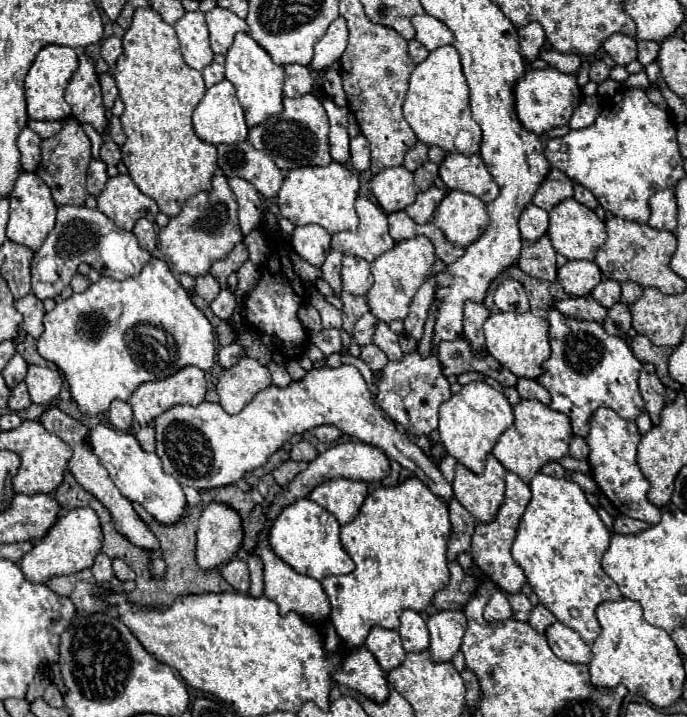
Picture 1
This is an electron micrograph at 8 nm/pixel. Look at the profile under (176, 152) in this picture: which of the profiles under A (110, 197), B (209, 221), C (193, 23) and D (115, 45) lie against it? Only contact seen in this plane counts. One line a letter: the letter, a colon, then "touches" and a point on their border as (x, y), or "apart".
A: touches (144, 193)
B: touches (196, 194)
C: touches (181, 51)
D: touches (120, 55)

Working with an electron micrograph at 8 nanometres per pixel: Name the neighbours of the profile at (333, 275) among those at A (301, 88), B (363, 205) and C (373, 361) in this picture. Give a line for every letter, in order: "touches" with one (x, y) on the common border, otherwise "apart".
A: apart
B: touches (337, 250)
C: apart

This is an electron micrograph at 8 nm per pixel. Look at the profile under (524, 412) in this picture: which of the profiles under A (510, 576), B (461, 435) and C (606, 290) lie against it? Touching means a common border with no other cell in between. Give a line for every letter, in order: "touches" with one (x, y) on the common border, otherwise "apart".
A: touches (519, 477)
B: touches (505, 430)
C: apart

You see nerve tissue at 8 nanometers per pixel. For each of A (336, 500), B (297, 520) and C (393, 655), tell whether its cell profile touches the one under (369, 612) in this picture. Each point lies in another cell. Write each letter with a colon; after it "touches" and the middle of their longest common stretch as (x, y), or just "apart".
A: touches (358, 511)
B: touches (347, 553)
C: touches (378, 626)

